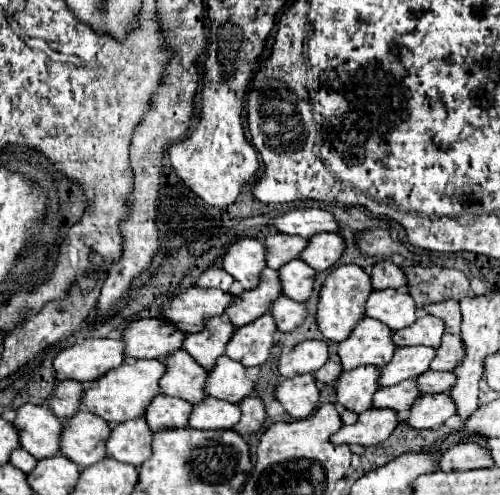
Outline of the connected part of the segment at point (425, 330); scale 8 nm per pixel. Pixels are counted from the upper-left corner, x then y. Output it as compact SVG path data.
M420 315L416 323L412 323L406 329L400 329L392 335L394 343L398 347L404 345L430 345L434 349L440 347L444 335L444 321L432 315Z

